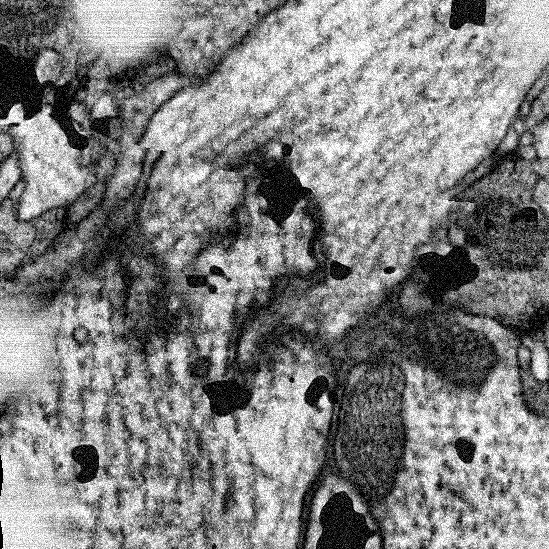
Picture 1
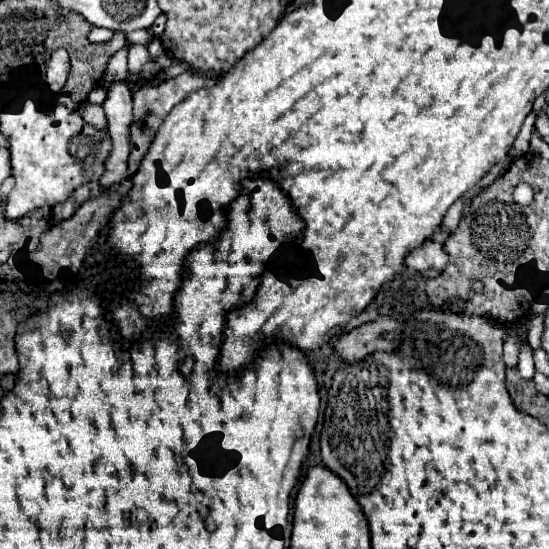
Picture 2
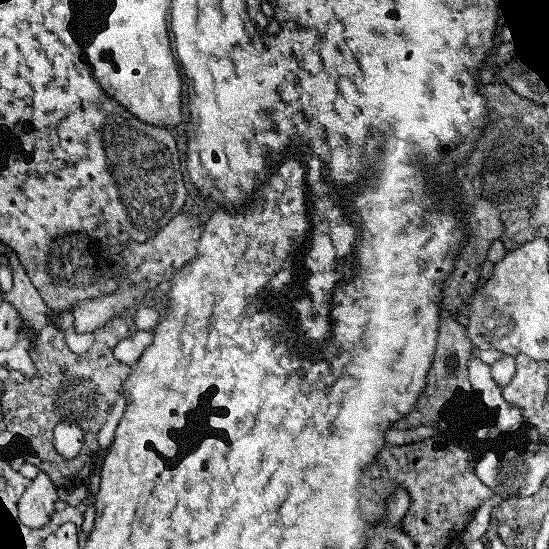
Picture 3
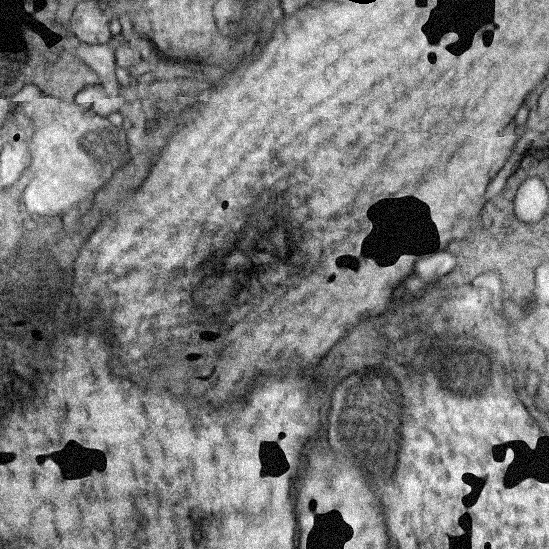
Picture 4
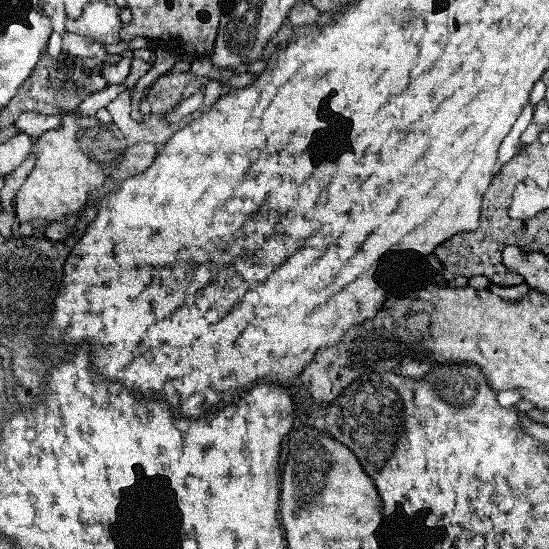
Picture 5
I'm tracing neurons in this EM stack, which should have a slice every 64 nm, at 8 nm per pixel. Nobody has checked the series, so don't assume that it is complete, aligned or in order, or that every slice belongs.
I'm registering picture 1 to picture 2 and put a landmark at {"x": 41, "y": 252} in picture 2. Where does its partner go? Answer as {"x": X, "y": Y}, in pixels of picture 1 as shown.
{"x": 54, "y": 254}

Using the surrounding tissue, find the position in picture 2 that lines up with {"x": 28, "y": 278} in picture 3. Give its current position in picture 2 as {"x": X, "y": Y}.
{"x": 504, "y": 362}

